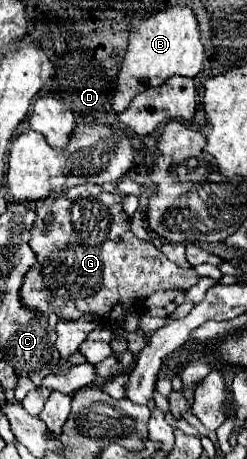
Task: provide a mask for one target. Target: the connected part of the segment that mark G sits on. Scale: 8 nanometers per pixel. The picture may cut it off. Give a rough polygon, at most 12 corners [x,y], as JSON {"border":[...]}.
{"border":[[117,193],[35,203],[23,305],[117,325],[201,279]]}

